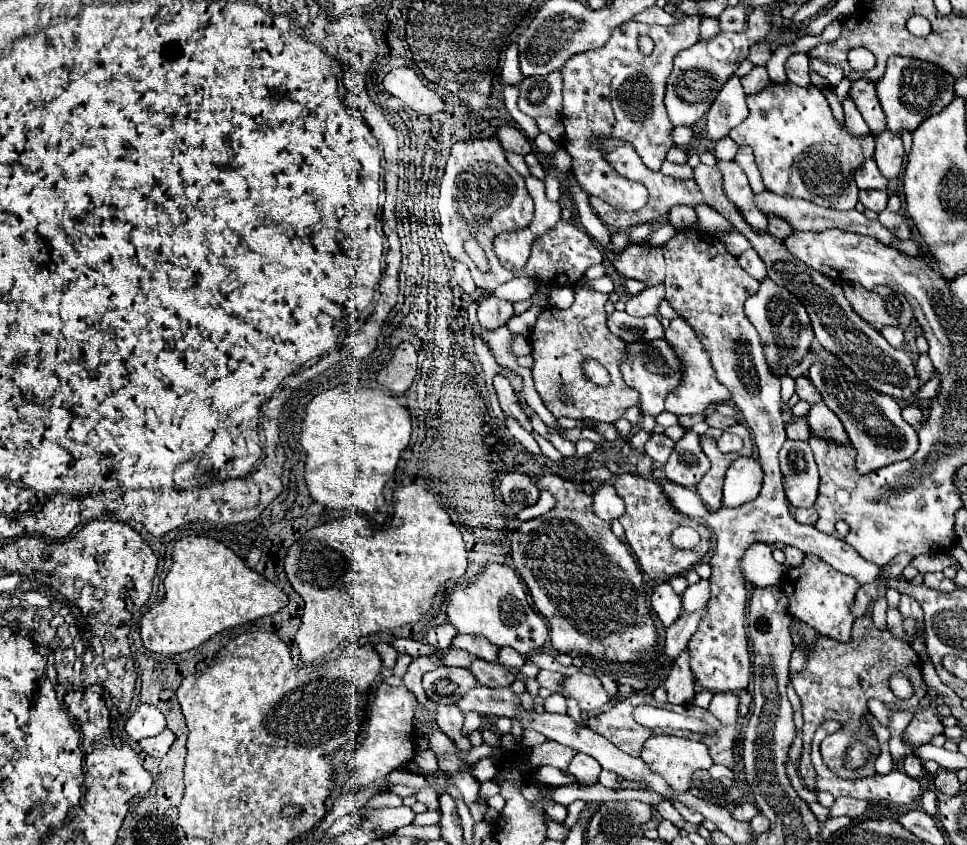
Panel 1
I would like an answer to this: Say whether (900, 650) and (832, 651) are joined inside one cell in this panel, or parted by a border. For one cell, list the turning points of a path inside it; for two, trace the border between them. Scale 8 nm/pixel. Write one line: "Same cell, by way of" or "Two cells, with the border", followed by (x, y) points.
Same cell, by way of (884, 649), (832, 660)

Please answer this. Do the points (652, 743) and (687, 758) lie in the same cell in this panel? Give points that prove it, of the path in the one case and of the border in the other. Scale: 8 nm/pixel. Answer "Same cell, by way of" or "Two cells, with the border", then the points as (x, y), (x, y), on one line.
Same cell, by way of (670, 756)

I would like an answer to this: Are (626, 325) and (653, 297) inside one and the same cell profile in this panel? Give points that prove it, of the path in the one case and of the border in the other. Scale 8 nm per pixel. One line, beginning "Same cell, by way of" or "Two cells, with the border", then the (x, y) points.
Two cells, with the border (624, 311), (627, 311), (627, 314), (630, 314), (634, 317), (658, 315)

